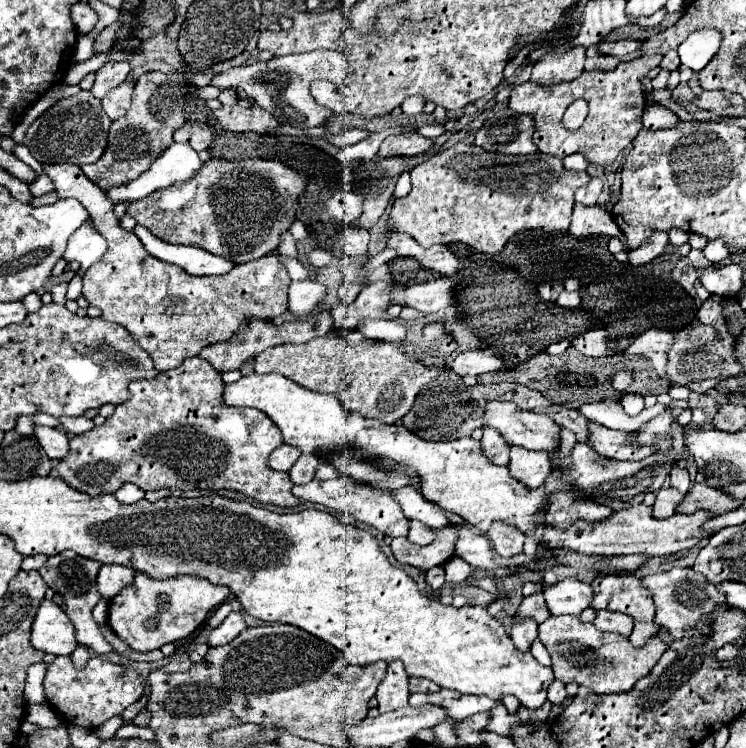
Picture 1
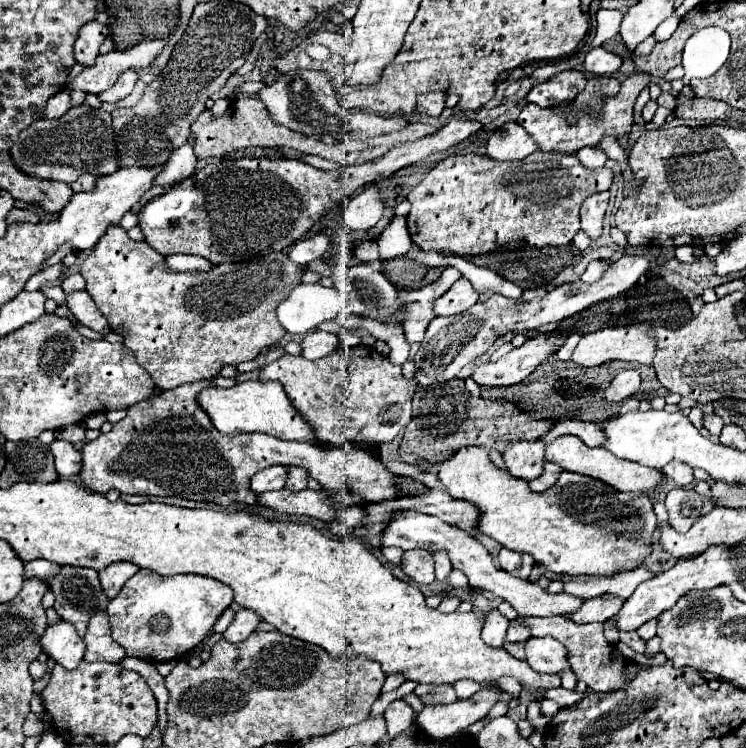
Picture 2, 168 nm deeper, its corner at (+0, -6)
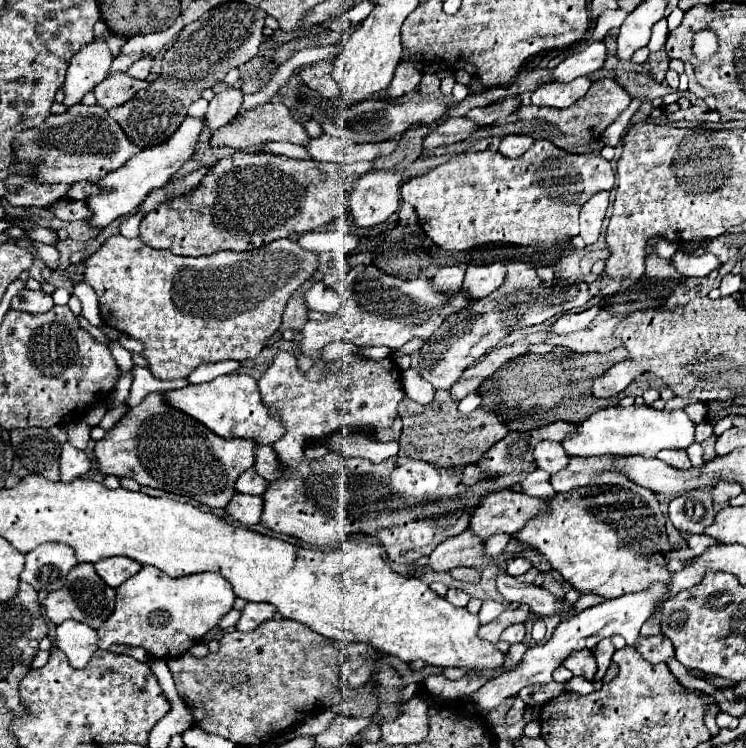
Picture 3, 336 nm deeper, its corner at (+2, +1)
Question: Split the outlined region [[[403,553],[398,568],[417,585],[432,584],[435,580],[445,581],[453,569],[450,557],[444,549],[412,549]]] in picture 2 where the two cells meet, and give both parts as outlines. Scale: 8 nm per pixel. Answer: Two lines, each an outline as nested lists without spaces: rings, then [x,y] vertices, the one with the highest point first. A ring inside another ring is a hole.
[[[412,549],[403,552],[399,569],[417,585],[432,584],[435,581],[435,565],[431,551]]]
[[[444,549],[431,551],[435,565],[435,580],[445,581],[447,575],[453,569],[450,557]]]

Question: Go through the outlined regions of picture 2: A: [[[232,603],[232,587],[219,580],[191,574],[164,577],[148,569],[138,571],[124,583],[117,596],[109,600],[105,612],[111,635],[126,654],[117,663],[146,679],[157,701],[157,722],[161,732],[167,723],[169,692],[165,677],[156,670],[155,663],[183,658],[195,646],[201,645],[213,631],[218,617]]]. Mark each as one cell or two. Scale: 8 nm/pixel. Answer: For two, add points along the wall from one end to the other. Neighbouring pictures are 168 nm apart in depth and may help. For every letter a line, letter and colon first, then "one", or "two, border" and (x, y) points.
A: two, border (126, 656), (147, 659), (154, 663)

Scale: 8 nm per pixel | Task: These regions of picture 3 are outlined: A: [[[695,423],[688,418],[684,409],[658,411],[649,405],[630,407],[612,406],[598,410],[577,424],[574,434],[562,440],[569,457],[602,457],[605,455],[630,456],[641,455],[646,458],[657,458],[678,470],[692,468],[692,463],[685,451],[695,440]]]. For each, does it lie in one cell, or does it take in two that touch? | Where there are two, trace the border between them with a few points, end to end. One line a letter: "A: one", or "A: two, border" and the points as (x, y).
A: two, border (684, 450), (664, 448), (655, 455), (656, 457)

